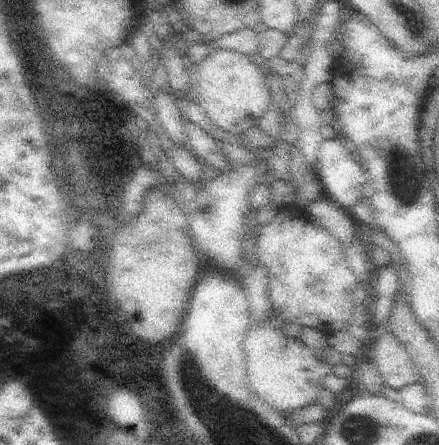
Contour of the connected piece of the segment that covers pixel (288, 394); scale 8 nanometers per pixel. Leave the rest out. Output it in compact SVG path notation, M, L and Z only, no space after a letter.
M254 318L250 322L248 342L245 342L247 360L247 375L252 388L275 409L289 416L291 410L296 410L312 404L324 388L323 380L333 372L333 365L320 362L311 346L306 346L302 339L290 337L274 326L280 326L276 321L272 326L258 326Z

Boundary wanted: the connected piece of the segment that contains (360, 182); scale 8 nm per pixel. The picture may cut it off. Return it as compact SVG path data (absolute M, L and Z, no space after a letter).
M323 140L316 168L324 191L342 208L353 207L364 198L363 189L369 178L362 164L345 148L343 140Z

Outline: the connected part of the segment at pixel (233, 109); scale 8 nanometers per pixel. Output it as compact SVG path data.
M217 47L214 54L193 67L193 77L200 81L202 109L214 125L231 134L247 134L251 128L260 125L268 110L279 108L271 94L265 69L239 51Z

